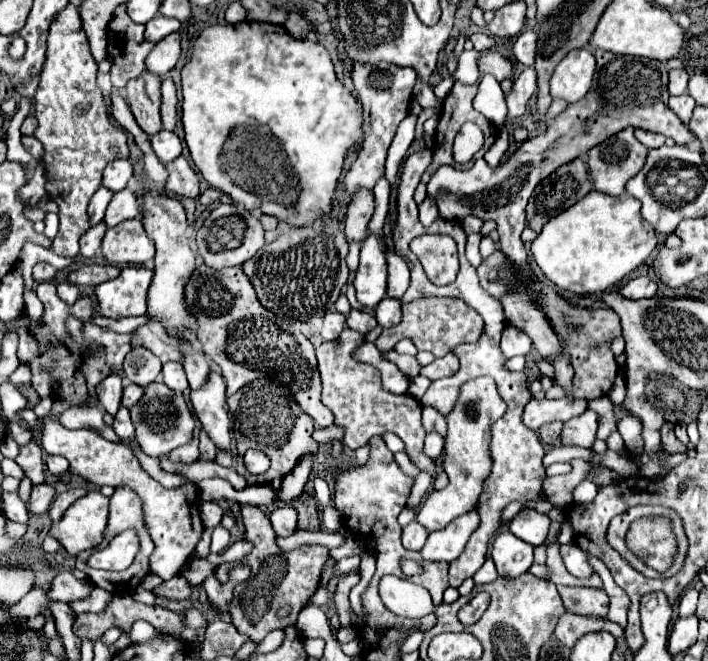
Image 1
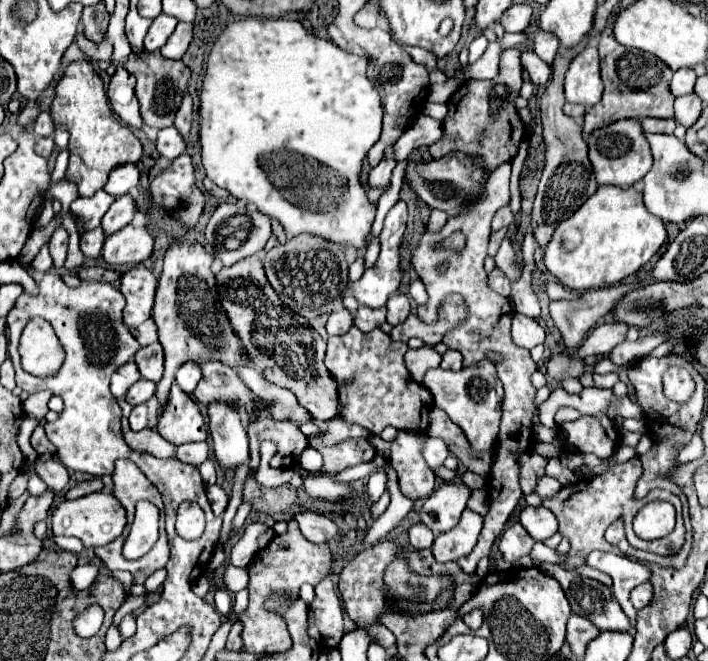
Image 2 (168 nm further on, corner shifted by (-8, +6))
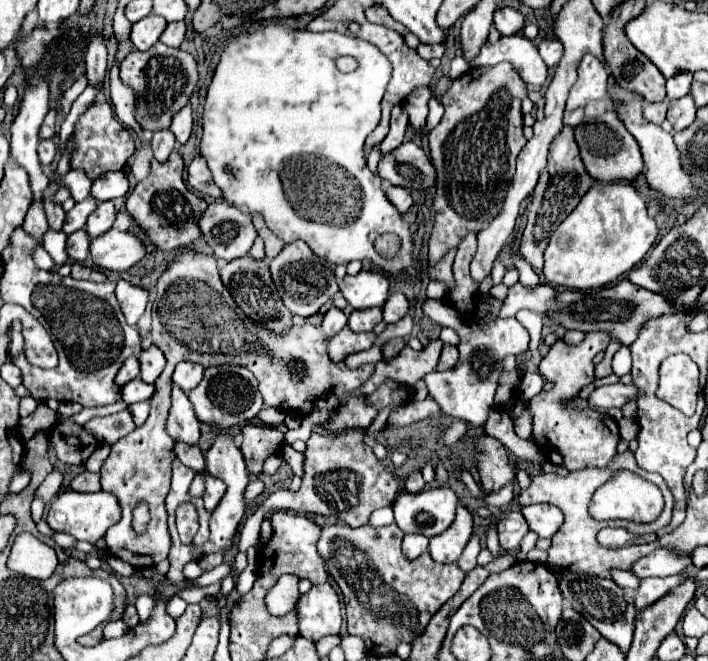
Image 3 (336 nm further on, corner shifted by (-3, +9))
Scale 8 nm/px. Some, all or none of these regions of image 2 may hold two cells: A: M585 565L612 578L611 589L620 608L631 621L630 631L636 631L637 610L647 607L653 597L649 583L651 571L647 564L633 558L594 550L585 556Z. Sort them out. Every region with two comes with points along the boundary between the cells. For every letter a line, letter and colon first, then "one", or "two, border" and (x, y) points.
A: two, border (648, 582), (641, 582), (629, 593), (628, 598), (636, 610)

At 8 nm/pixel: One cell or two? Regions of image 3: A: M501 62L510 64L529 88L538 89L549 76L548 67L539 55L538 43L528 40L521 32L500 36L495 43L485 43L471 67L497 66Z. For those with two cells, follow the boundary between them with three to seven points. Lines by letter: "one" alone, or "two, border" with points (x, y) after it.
A: one

